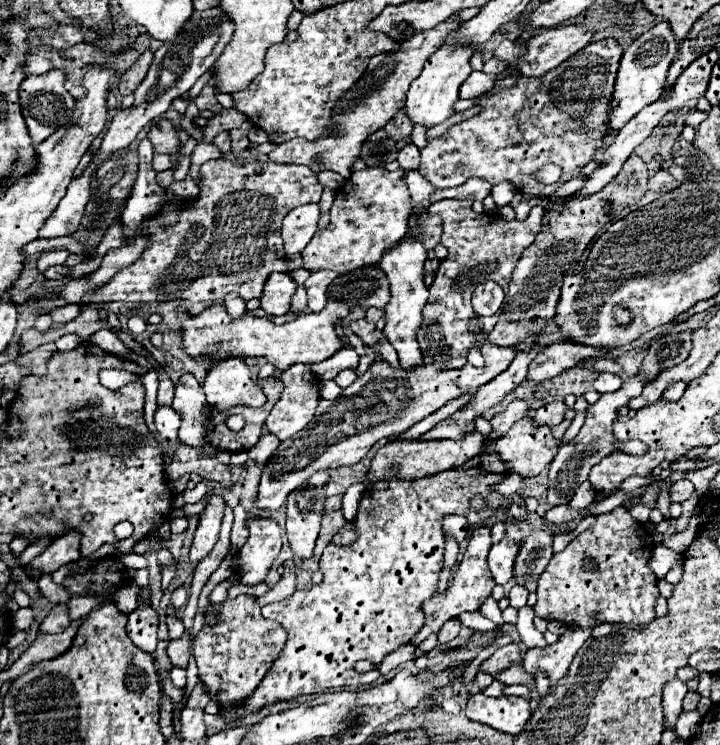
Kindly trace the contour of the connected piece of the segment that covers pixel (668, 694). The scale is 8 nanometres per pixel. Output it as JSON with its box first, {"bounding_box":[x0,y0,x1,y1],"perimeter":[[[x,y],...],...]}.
{"bounding_box":[663,678,687,728],"perimeter":[[[675,678],[663,690],[663,728],[673,728],[677,718],[681,716],[681,702],[687,694],[687,686]]]}

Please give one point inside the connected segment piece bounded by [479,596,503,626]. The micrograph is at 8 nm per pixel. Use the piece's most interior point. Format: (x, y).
(490, 610)

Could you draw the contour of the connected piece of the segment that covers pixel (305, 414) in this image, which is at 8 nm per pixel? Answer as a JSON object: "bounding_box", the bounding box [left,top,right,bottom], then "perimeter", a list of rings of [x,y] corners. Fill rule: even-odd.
{"bounding_box":[265,364,319,442],"perimeter":[[[293,364],[293,366],[285,368],[281,372],[281,382],[285,386],[283,386],[279,402],[275,404],[275,408],[269,412],[269,416],[265,420],[265,430],[275,434],[281,442],[285,442],[311,422],[315,408],[319,404],[319,382],[307,364]]]}

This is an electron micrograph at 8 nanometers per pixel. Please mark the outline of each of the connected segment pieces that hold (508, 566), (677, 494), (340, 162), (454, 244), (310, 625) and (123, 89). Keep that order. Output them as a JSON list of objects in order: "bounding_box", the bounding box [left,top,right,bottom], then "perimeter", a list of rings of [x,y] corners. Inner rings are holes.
[{"bounding_box":[487,538,519,584],"perimeter":[[[509,538],[501,540],[499,544],[493,544],[487,562],[497,584],[507,584],[507,580],[513,576],[513,562],[515,562],[517,550],[519,546]]]},{"bounding_box":[669,480,695,502],"perimeter":[[[679,480],[671,486],[669,494],[671,494],[671,502],[685,502],[695,494],[695,486],[689,480]]]},{"bounding_box":[269,16,459,178],"perimeter":[[[451,16],[449,20],[437,24],[431,30],[415,32],[409,40],[401,42],[397,50],[379,52],[371,56],[365,74],[339,100],[335,100],[331,114],[331,120],[335,124],[331,124],[331,130],[325,130],[325,134],[317,140],[295,138],[289,142],[275,144],[275,148],[269,152],[269,160],[277,164],[305,164],[313,172],[333,170],[343,178],[349,178],[351,164],[359,158],[361,144],[365,142],[365,138],[383,128],[383,124],[387,124],[387,120],[391,120],[391,116],[395,116],[395,112],[403,108],[411,80],[419,76],[425,60],[435,52],[435,44],[439,44],[439,40],[443,40],[443,36],[447,36],[447,32],[455,28],[455,24],[459,24],[459,20]]]},{"bounding_box":[417,200,543,370],"perimeter":[[[439,200],[429,206],[429,214],[441,216],[441,244],[449,250],[449,254],[441,260],[435,280],[429,286],[431,294],[423,308],[423,324],[417,330],[417,342],[425,364],[435,366],[437,370],[453,370],[463,368],[467,352],[471,348],[481,348],[489,334],[489,328],[483,328],[483,322],[473,320],[471,292],[485,280],[493,280],[501,288],[507,288],[521,252],[531,246],[535,236],[541,232],[543,208],[533,206],[525,220],[503,220],[497,214],[473,212],[471,202],[465,200]]]},{"bounding_box":[247,398,529,708],"perimeter":[[[515,398],[505,406],[503,412],[495,414],[489,422],[493,430],[485,436],[483,450],[467,460],[467,464],[461,464],[455,470],[439,472],[427,478],[389,478],[389,480],[377,480],[373,482],[363,498],[359,500],[359,508],[355,518],[351,520],[357,540],[347,546],[337,546],[333,540],[325,546],[323,556],[319,560],[319,570],[323,572],[323,582],[319,586],[311,586],[309,590],[297,590],[289,598],[267,604],[261,608],[263,618],[279,622],[287,630],[287,642],[281,650],[279,658],[267,672],[267,676],[261,680],[259,688],[255,690],[255,696],[247,700],[247,708],[265,708],[267,704],[275,704],[279,700],[289,700],[293,696],[301,694],[319,694],[327,688],[351,688],[357,690],[361,686],[373,684],[381,674],[379,670],[371,670],[367,674],[355,672],[355,662],[369,660],[371,664],[381,664],[381,660],[397,650],[403,644],[409,644],[411,638],[417,634],[417,630],[423,626],[423,612],[421,604],[435,594],[439,570],[443,566],[443,552],[445,552],[445,536],[441,530],[441,518],[445,514],[463,514],[471,526],[485,522],[491,518],[501,504],[507,500],[503,494],[495,492],[493,486],[499,484],[503,478],[507,478],[509,468],[507,462],[499,458],[497,452],[493,452],[495,440],[499,440],[503,434],[509,432],[511,424],[515,420],[521,420],[529,414],[529,406],[525,400]],[[473,494],[487,496],[487,508],[483,512],[471,512],[467,508],[467,500]]]},{"bounding_box":[119,50,153,96],"perimeter":[[[145,50],[139,60],[121,76],[121,82],[119,82],[119,92],[121,96],[127,96],[131,92],[135,92],[135,88],[143,82],[145,74],[147,74],[147,68],[151,66],[151,60],[153,60],[153,54],[149,50]]]}]

